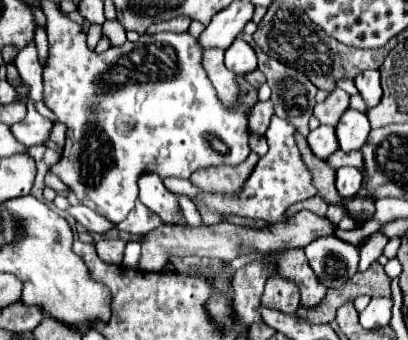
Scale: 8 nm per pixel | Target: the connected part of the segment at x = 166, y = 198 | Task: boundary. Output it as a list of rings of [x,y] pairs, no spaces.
[[[145,173],[139,177],[139,201],[155,215],[159,215],[163,223],[169,215],[173,225],[189,225],[183,213],[179,213],[181,207],[177,197],[165,189],[161,177],[155,173]]]

